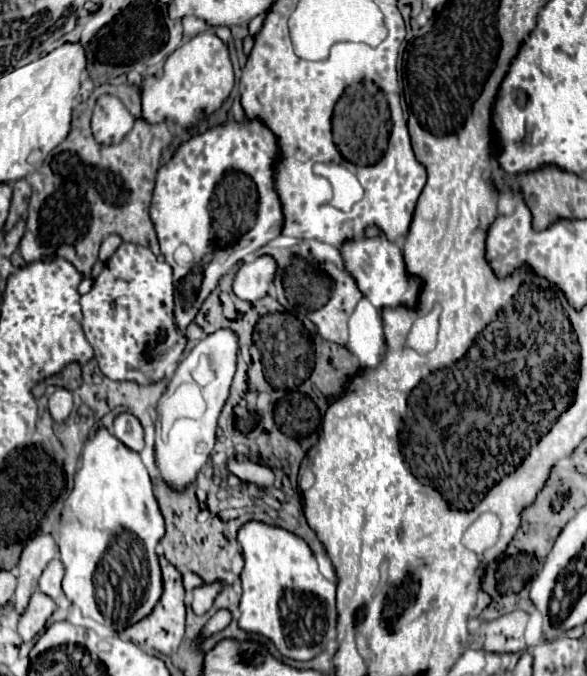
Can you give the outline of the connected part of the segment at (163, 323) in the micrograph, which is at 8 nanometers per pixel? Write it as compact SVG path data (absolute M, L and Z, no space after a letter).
M123 242L117 252L105 262L105 268L95 278L91 292L81 296L81 312L85 338L95 350L99 370L111 380L135 382L139 386L155 384L159 380L165 380L169 368L175 366L185 354L187 334L175 322L171 266L167 262L159 262L147 246Z

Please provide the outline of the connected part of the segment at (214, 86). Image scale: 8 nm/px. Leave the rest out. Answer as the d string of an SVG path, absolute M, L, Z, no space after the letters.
M203 32L177 48L165 62L165 72L161 78L145 76L141 84L143 94L143 114L149 122L173 120L179 126L193 126L203 116L215 112L223 100L229 96L235 84L233 66L229 60L227 44L213 32Z

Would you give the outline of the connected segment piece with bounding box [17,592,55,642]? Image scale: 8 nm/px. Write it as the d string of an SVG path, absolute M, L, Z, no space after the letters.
M35 592L33 598L29 600L29 606L25 610L25 614L19 618L19 636L29 642L33 640L47 624L49 616L55 612L55 602L47 596L47 594L41 594L41 592Z

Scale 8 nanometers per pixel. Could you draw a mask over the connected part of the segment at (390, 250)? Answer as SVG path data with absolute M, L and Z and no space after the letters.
M383 234L375 238L361 238L359 242L345 242L343 248L343 258L345 258L345 268L357 278L357 286L363 292L365 298L373 302L377 308L417 308L419 296L423 290L423 280L419 276L413 276L407 272L405 262L403 262L403 252L389 242Z

